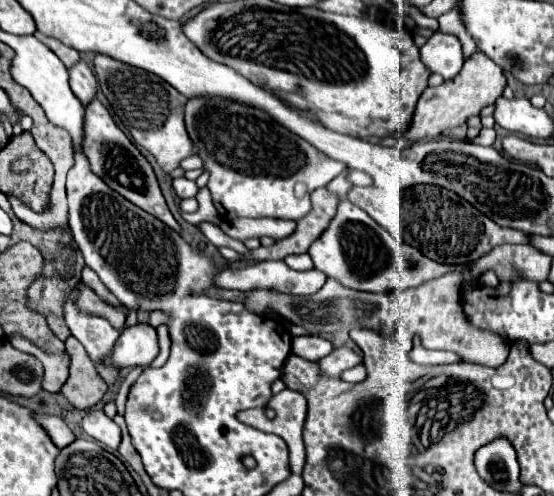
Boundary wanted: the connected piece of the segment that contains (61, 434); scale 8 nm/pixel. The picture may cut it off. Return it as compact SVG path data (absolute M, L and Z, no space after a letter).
M35 414L35 418L39 420L39 424L47 430L47 434L51 436L51 440L55 442L57 448L65 448L67 444L71 444L75 440L73 432L67 428L67 424L59 418L59 416L45 416L45 414Z

